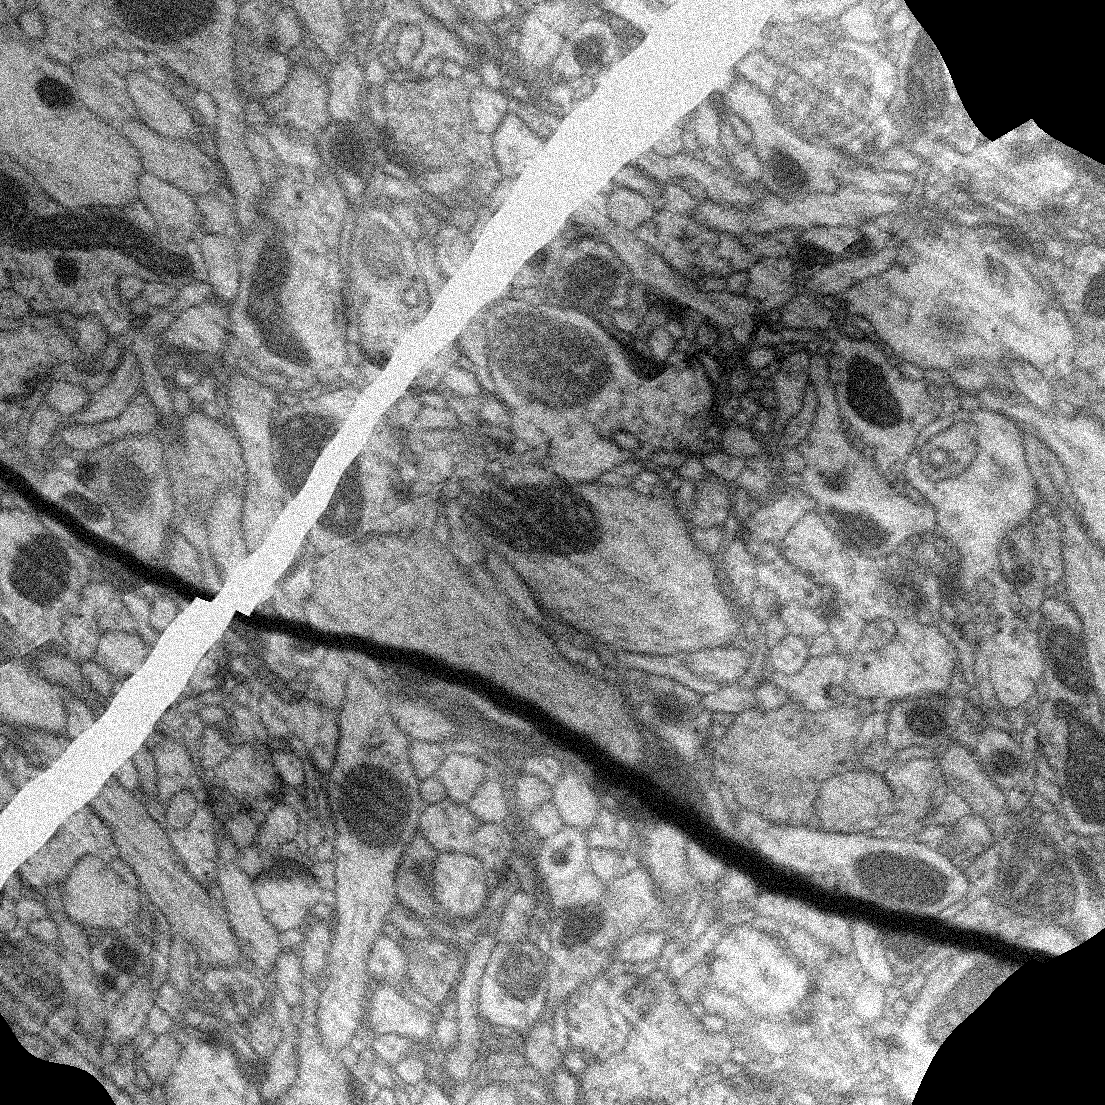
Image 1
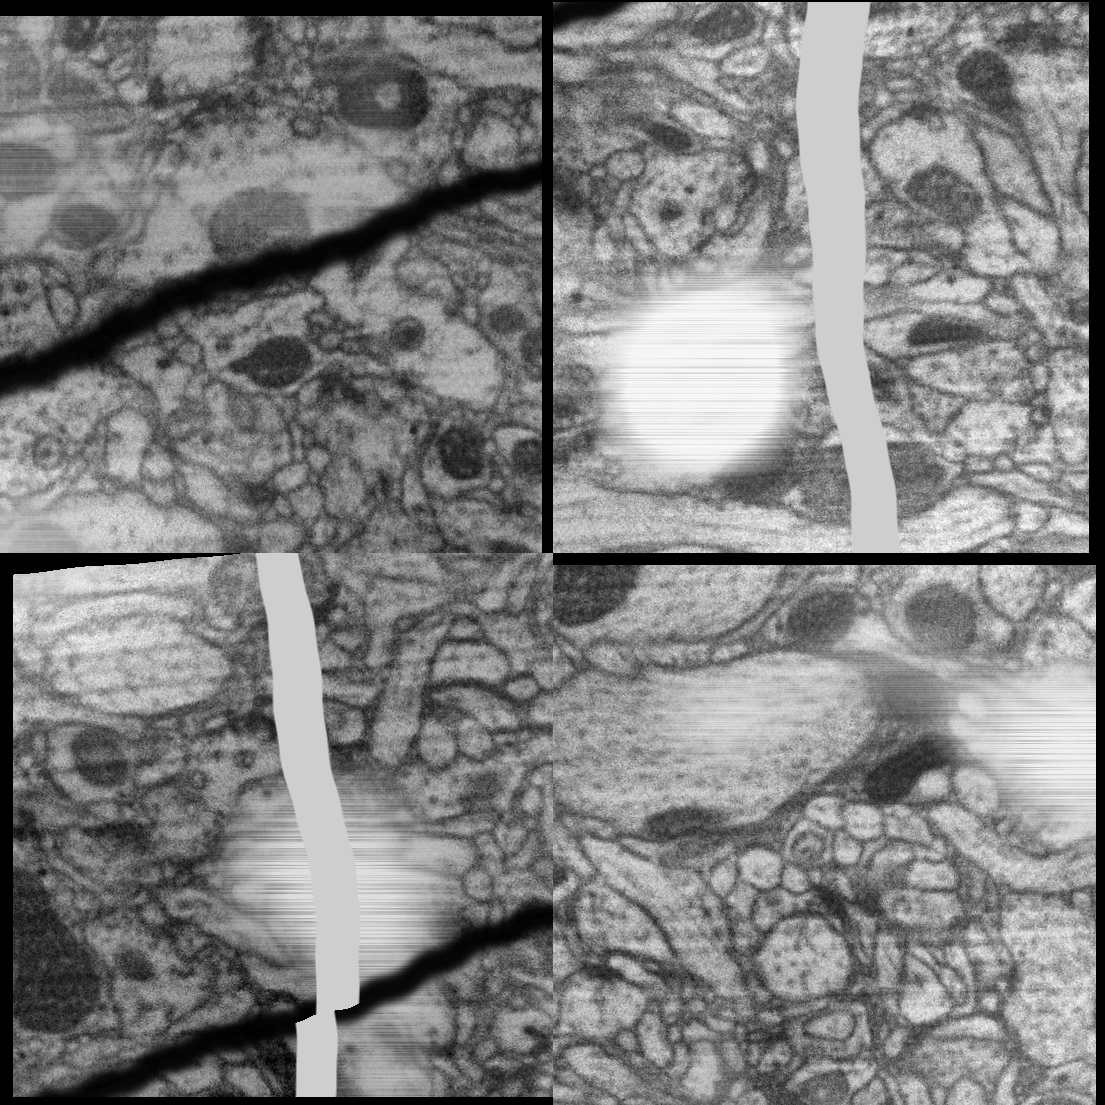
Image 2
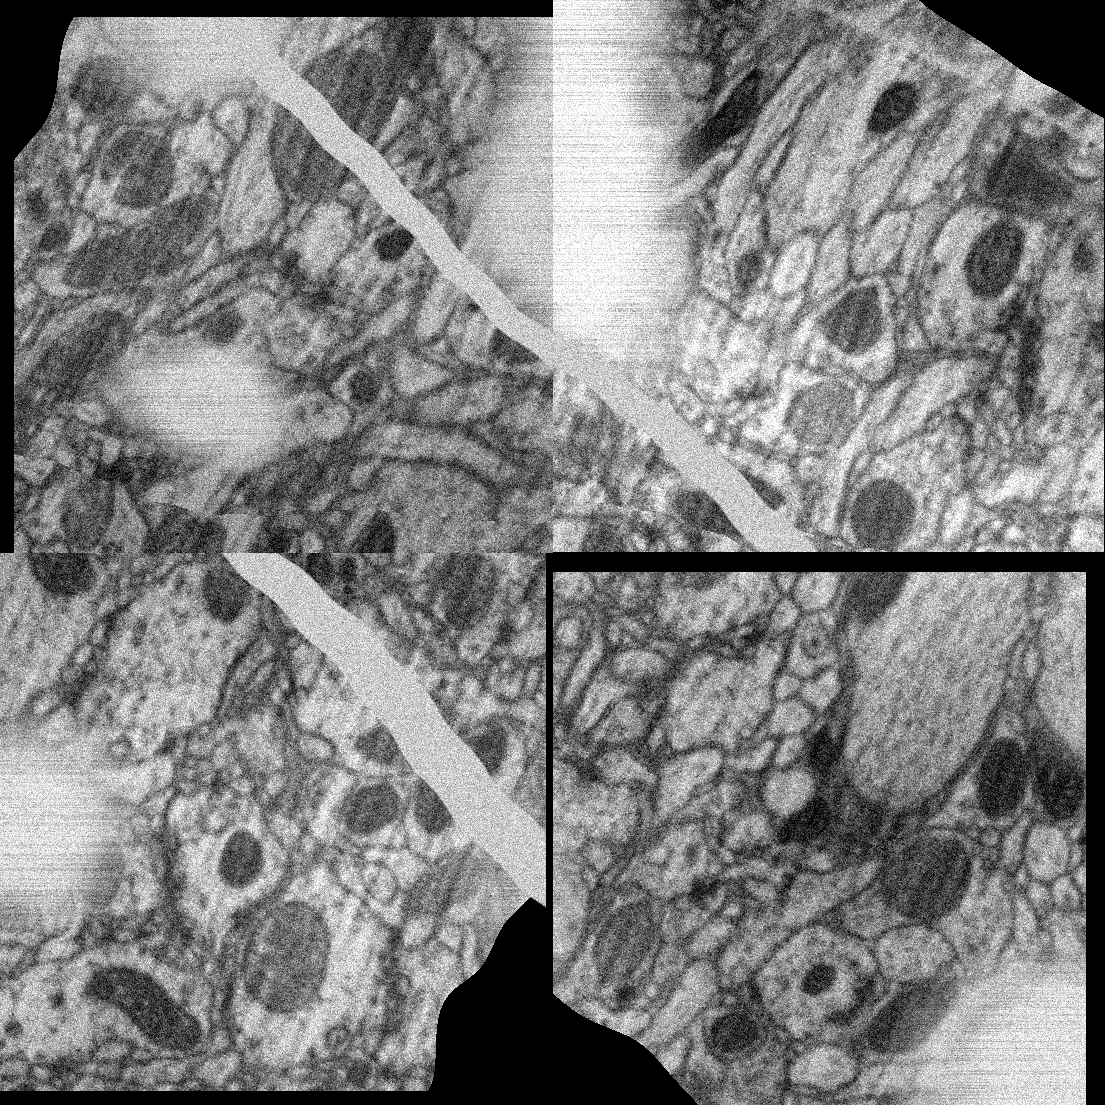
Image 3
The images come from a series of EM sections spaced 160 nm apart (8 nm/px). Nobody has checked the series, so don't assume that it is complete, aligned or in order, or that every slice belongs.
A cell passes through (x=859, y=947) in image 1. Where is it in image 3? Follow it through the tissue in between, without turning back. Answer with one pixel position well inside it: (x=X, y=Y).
(x=670, y=1058)

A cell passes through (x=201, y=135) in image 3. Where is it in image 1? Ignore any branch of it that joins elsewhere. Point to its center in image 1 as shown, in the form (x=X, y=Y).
(x=81, y=833)

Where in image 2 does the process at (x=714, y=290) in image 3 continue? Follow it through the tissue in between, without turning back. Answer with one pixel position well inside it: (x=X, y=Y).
(x=749, y=63)

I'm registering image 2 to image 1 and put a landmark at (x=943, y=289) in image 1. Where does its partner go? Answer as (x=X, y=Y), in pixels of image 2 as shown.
(x=219, y=195)

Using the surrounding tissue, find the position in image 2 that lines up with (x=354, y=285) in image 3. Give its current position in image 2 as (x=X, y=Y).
(x=1001, y=375)

